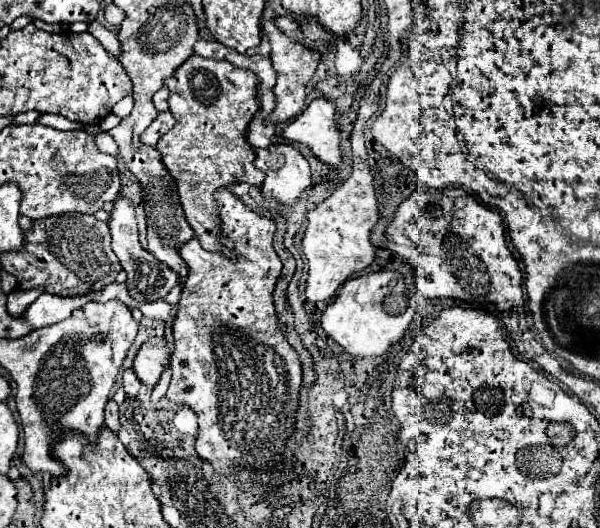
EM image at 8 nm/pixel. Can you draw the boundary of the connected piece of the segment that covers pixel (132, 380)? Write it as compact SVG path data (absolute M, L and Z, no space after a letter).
M125 370L125 372L123 372L123 388L125 388L125 394L127 394L129 398L135 398L135 396L137 396L137 392L139 392L139 388L141 388L141 382L139 382L139 378L135 376L133 370Z

